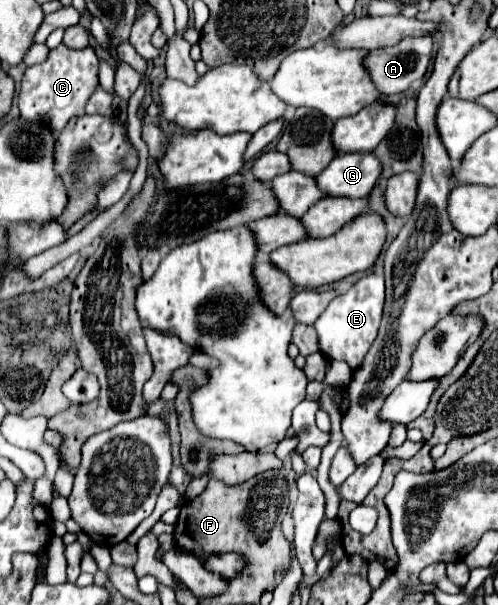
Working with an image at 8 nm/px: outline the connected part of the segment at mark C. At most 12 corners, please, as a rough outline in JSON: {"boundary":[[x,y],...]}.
{"boundary":[[53,48],[25,68],[17,96],[25,120],[61,130],[85,112],[97,56]]}

